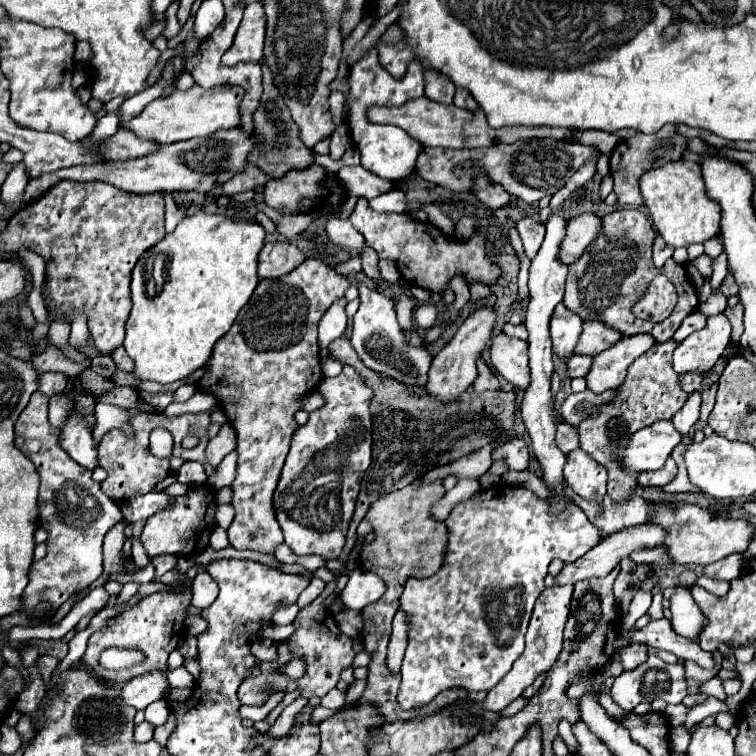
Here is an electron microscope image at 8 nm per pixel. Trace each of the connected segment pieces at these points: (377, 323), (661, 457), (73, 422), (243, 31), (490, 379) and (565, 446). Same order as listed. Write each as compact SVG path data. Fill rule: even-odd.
M358 287L360 291L360 309L352 319L352 345L358 357L366 367L380 375L388 375L408 387L424 387L428 381L428 369L432 363L432 355L424 347L410 347L402 327L396 321L396 311L392 299L388 299L380 291L370 291L368 287Z
M660 421L660 423L652 423L652 427L644 427L640 431L636 431L628 445L624 449L616 449L612 453L612 457L620 463L620 467L626 473L642 473L642 471L656 471L664 465L664 461L670 457L670 453L674 451L674 447L680 443L682 435L674 429L672 421Z
M72 409L68 423L62 427L60 443L62 443L64 451L68 451L68 455L82 467L88 467L90 471L94 471L98 467L98 451L96 451L92 433L84 425L84 421L76 409Z
M250 3L244 11L244 19L238 27L232 49L222 57L224 65L236 65L240 61L260 61L264 55L266 37L266 13L262 3Z
M478 359L478 377L476 377L476 381L472 383L472 387L474 387L476 393L500 391L500 381L498 381L498 377L490 371L490 367L488 367L482 359Z
M560 423L558 425L558 447L560 451L564 453L570 453L572 449L576 449L580 443L578 443L578 435L576 435L576 429L568 423Z

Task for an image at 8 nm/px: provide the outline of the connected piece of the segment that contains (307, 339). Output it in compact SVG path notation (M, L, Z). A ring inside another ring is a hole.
M306 259L296 271L292 271L292 275L284 275L284 279L260 281L250 301L240 309L232 329L216 343L208 361L208 373L200 379L200 389L214 393L222 401L226 417L238 433L236 479L230 485L236 517L228 527L230 545L238 551L252 549L270 553L284 541L280 525L276 523L272 493L280 479L280 471L290 449L290 439L298 429L294 415L302 409L302 399L310 391L316 391L324 379L318 347L318 323L326 309L336 299L344 297L348 287L350 283L320 259Z

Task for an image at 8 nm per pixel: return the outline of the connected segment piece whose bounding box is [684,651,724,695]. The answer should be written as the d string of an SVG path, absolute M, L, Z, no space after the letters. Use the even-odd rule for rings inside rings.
M716 651L712 653L714 655L714 667L712 669L704 669L704 667L698 667L694 661L686 661L684 663L684 669L686 669L686 681L688 681L688 695L698 695L700 693L700 685L712 677L718 675L720 671L720 663L722 663L722 653Z

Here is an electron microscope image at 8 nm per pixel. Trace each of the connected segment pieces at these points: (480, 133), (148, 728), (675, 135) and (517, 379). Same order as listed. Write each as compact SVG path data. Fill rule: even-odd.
M428 97L412 99L400 107L370 107L368 109L368 121L372 123L392 123L402 127L410 137L414 137L424 147L450 147L450 149L474 149L474 147L492 147L498 143L516 143L526 141L532 137L554 137L564 139L568 129L554 129L554 127L500 127L492 129L486 123L486 117L482 111L470 113L464 109L458 109L456 105L442 105L436 101L430 101Z
M142 721L138 727L136 727L136 733L134 733L134 739L138 743L146 743L153 739L154 725L148 723L148 721Z
M664 125L660 131L646 135L646 133L636 133L632 139L620 141L620 149L614 149L612 157L610 157L610 175L614 179L614 185L620 187L618 195L618 203L620 205L632 205L632 207L640 207L644 205L642 193L640 193L640 177L656 167L662 167L666 163L678 161L682 159L682 155L688 151L688 139L684 135L678 133L676 125Z
M500 333L492 339L490 359L494 369L508 379L516 389L528 387L530 367L528 367L528 343L516 337L508 337Z

